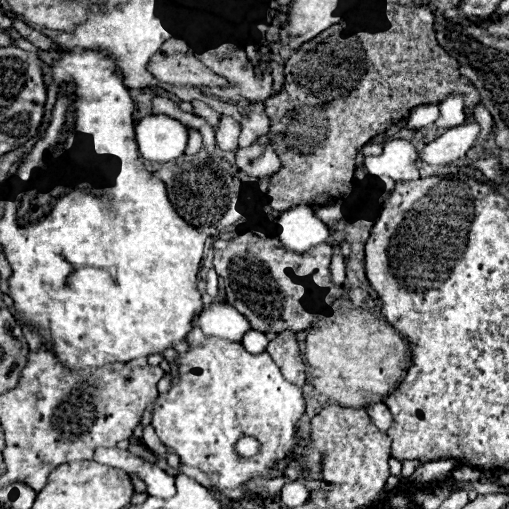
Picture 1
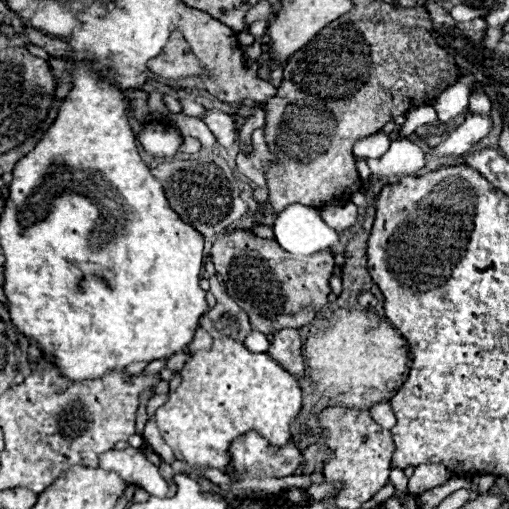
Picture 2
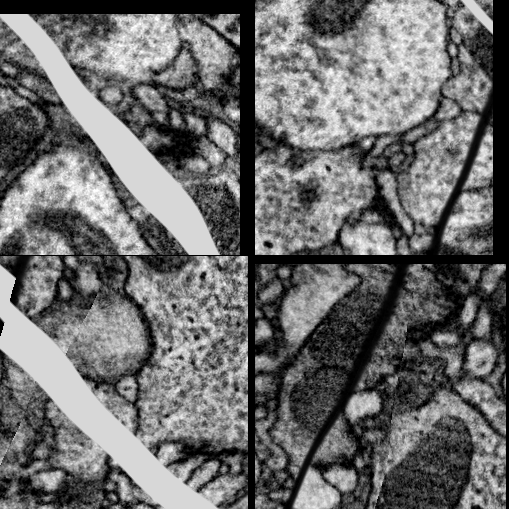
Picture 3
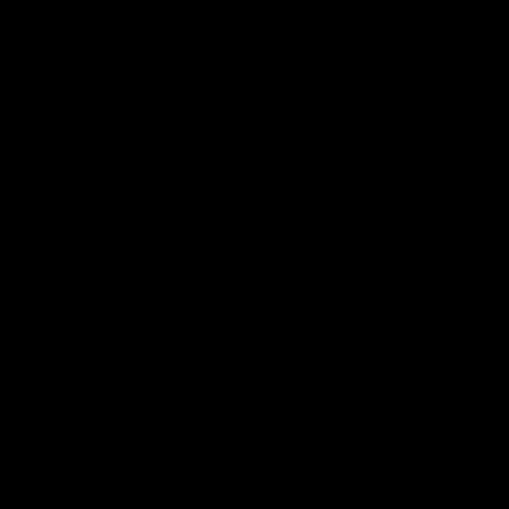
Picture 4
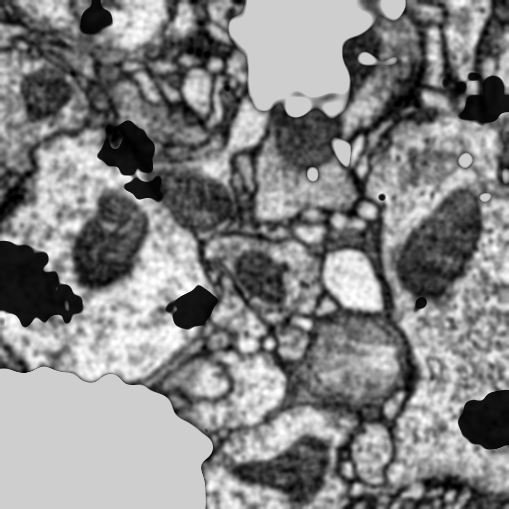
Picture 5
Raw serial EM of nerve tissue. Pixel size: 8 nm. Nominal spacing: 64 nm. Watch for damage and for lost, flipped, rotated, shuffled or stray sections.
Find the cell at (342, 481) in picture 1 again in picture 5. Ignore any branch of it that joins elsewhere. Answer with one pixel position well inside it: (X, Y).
(371, 449)

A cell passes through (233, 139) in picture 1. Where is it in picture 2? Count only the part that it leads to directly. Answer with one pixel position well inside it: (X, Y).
(223, 127)

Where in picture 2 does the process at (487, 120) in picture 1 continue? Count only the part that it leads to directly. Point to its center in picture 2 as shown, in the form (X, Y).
(479, 101)

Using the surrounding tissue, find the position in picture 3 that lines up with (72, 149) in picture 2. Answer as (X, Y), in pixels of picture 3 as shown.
(51, 186)

